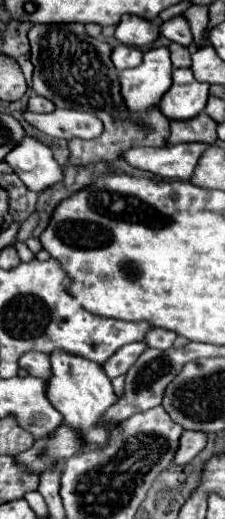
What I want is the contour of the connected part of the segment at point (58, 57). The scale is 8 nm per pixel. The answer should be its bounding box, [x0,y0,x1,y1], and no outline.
[29,23,169,167]

